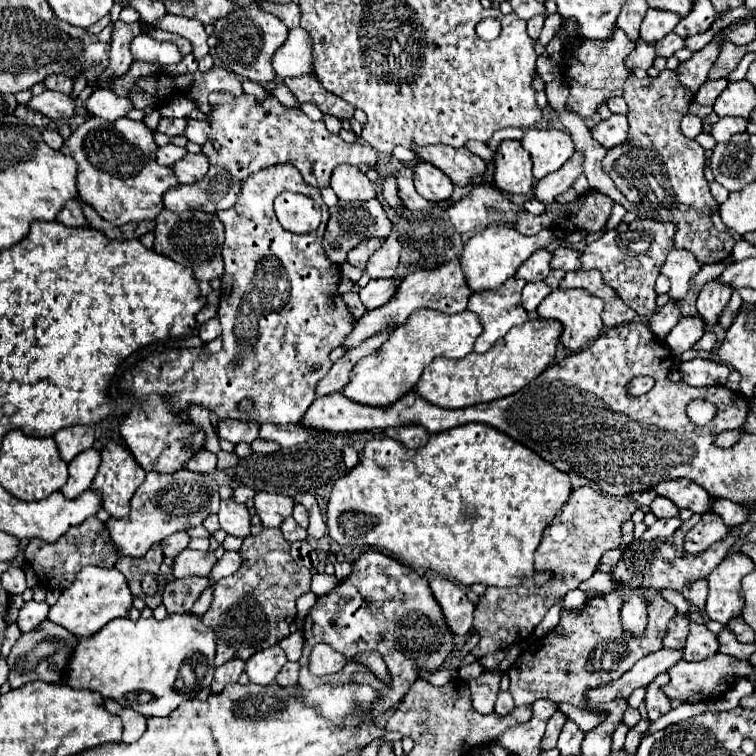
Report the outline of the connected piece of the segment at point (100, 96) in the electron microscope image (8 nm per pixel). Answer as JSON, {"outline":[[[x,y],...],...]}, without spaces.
{"outline":[[[95,89],[87,99],[87,109],[105,121],[113,121],[123,117],[133,107],[127,97],[115,95],[113,91],[107,91],[107,89]]]}

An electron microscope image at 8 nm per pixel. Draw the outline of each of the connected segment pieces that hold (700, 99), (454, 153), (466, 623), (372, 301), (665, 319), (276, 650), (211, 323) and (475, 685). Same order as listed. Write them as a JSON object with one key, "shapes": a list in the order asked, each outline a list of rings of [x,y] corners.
{"shapes":[[[[717,79],[717,81],[707,81],[707,83],[703,83],[701,85],[701,89],[697,91],[697,95],[695,95],[695,101],[699,103],[699,105],[703,105],[703,107],[713,107],[713,103],[715,103],[715,99],[723,93],[723,89],[727,87],[727,79]]],[[[411,145],[411,151],[415,151],[421,161],[439,167],[457,185],[471,185],[485,171],[485,161],[477,155],[471,155],[471,151],[465,147],[455,149],[447,145]]],[[[443,577],[431,579],[429,587],[431,587],[435,601],[439,603],[441,611],[443,611],[443,619],[445,619],[447,627],[451,629],[451,633],[457,637],[469,633],[473,627],[475,605],[465,597],[465,591],[459,585],[455,585]]],[[[377,279],[377,281],[369,281],[367,287],[363,287],[359,291],[361,301],[365,303],[367,309],[375,309],[385,305],[387,301],[391,301],[391,297],[397,293],[401,279]]],[[[669,301],[661,311],[657,311],[651,319],[649,319],[649,325],[651,325],[651,331],[657,335],[657,337],[665,337],[673,325],[683,317],[677,301]]],[[[269,647],[267,651],[259,651],[251,659],[247,659],[245,671],[251,683],[271,685],[285,663],[287,663],[285,651],[281,647]]],[[[217,317],[209,319],[209,321],[203,323],[201,329],[199,329],[199,337],[201,337],[203,341],[209,341],[209,337],[219,337],[219,335],[221,335],[221,323],[219,323]]],[[[485,671],[477,679],[467,683],[471,689],[475,711],[493,713],[493,705],[495,705],[497,693],[499,693],[499,683],[501,683],[501,675],[491,673],[491,671]]]]}

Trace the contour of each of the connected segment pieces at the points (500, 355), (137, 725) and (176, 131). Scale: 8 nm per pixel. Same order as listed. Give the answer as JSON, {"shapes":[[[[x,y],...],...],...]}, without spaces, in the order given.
{"shapes":[[[[531,319],[523,325],[513,327],[489,353],[469,353],[467,357],[453,361],[445,357],[435,357],[417,381],[417,393],[433,405],[445,409],[461,409],[467,405],[477,405],[493,399],[517,393],[537,375],[541,375],[553,361],[555,349],[561,337],[559,321]]],[[[105,701],[105,709],[111,715],[120,716],[123,725],[122,742],[133,743],[141,737],[141,733],[145,732],[147,717],[144,715],[133,711],[133,709],[121,708],[119,703],[115,703],[115,701]]],[[[163,117],[157,131],[169,135],[169,137],[175,137],[175,135],[183,135],[185,133],[185,127],[187,127],[187,119],[167,119]]]]}

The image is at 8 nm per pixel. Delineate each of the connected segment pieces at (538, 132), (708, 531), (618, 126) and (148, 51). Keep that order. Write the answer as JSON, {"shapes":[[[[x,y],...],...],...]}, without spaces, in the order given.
{"shapes":[[[[525,129],[521,145],[533,159],[535,179],[557,171],[575,151],[569,133],[561,129]]],[[[703,513],[701,521],[685,535],[683,549],[691,555],[699,555],[705,549],[709,549],[713,543],[721,541],[727,533],[729,533],[729,529],[725,527],[721,517],[717,517],[713,513]]],[[[613,115],[611,119],[595,125],[591,129],[591,135],[605,149],[613,149],[615,145],[621,145],[627,141],[627,131],[629,131],[627,117],[625,115]]],[[[137,35],[131,41],[131,53],[135,59],[147,61],[147,63],[159,63],[159,65],[171,65],[181,59],[181,53],[175,43],[157,41],[149,35]]]]}

